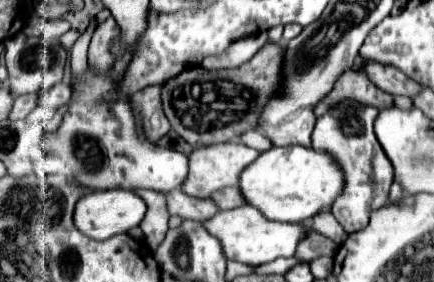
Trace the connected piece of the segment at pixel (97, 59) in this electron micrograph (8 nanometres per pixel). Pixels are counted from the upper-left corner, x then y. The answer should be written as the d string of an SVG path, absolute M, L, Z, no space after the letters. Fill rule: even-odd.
M109 16L105 22L101 22L95 28L95 34L91 38L91 46L89 46L89 62L95 70L105 70L113 66L113 56L107 54L109 52L109 44L113 40L113 36L119 34L119 26L113 20L113 16Z

